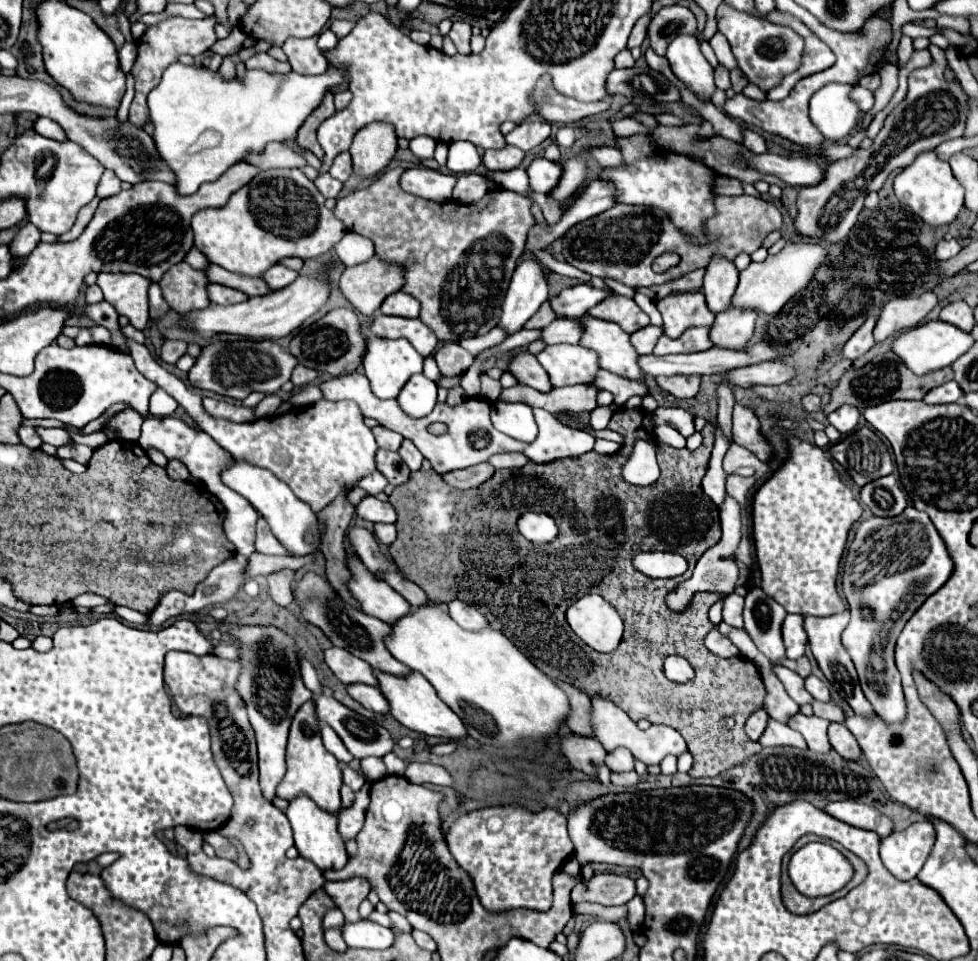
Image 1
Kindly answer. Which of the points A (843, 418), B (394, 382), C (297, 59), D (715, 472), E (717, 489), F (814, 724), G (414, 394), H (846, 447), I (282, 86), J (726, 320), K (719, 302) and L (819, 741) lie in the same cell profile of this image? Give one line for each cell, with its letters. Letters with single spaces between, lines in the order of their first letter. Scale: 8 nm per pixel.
A
B
C
D E
F L
G
H
I
J
K

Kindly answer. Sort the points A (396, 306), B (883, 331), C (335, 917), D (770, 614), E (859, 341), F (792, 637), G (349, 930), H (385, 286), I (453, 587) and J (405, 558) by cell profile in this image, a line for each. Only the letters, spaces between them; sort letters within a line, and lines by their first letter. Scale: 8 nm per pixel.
A
B
C
D
E
F
G
H
I J

